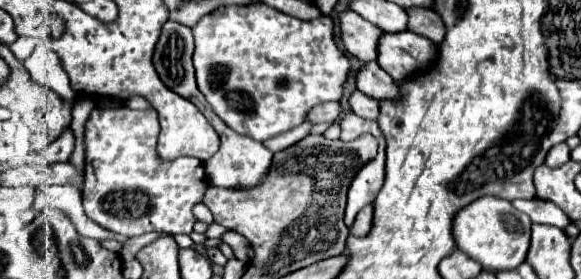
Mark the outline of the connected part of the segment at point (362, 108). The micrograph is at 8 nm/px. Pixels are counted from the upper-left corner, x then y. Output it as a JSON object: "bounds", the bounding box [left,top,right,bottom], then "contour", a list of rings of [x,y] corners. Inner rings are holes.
{"bounds":[349,90,379,120],"contour":[[[353,90],[353,92],[351,92],[351,96],[349,96],[349,106],[351,106],[351,110],[353,110],[357,116],[363,116],[363,118],[377,120],[377,116],[379,116],[377,100],[361,94],[359,90]]]}

